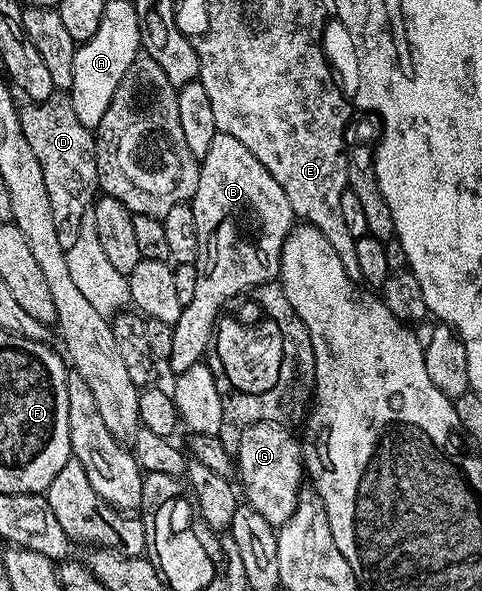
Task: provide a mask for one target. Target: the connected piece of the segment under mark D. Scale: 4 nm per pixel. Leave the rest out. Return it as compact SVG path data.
M57 93L46 97L41 103L29 102L20 107L22 133L26 133L26 141L30 141L30 149L34 149L34 157L38 157L38 165L42 165L42 177L46 180L46 193L50 193L50 209L54 213L54 230L58 233L58 245L68 251L78 241L78 233L82 233L82 217L90 213L90 208L98 198L98 165L96 164L96 136L93 128L82 125L74 113L72 96L68 93Z

